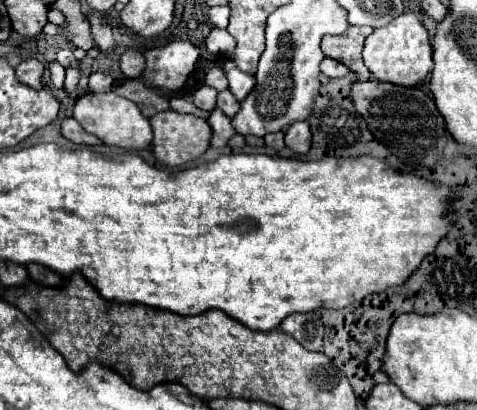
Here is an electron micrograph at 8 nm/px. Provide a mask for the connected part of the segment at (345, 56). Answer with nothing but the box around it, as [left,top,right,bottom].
[322,27,370,81]

